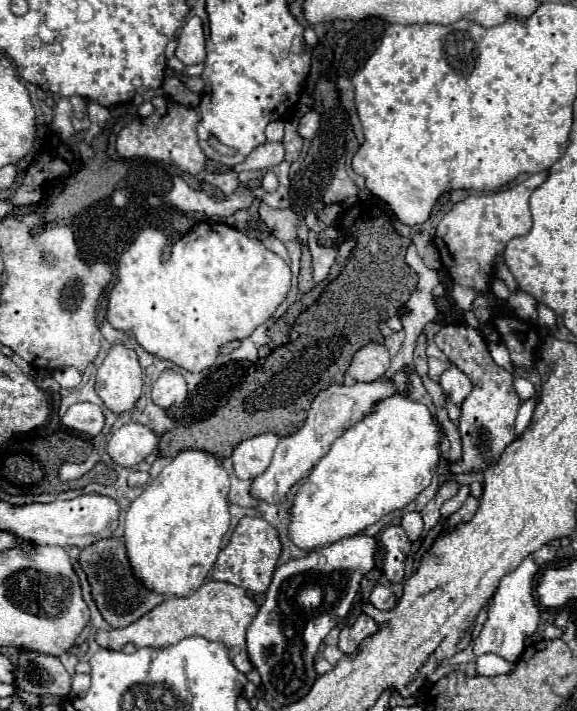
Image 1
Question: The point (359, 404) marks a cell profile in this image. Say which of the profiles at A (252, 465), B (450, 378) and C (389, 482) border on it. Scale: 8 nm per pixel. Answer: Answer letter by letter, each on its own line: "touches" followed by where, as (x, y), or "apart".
A: touches (269, 462)
B: apart
C: touches (350, 427)

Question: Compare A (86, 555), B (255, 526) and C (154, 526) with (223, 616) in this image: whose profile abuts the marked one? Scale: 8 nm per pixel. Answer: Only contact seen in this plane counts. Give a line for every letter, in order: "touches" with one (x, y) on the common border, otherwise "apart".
A: touches (154, 607)
B: touches (238, 586)
C: touches (186, 596)

